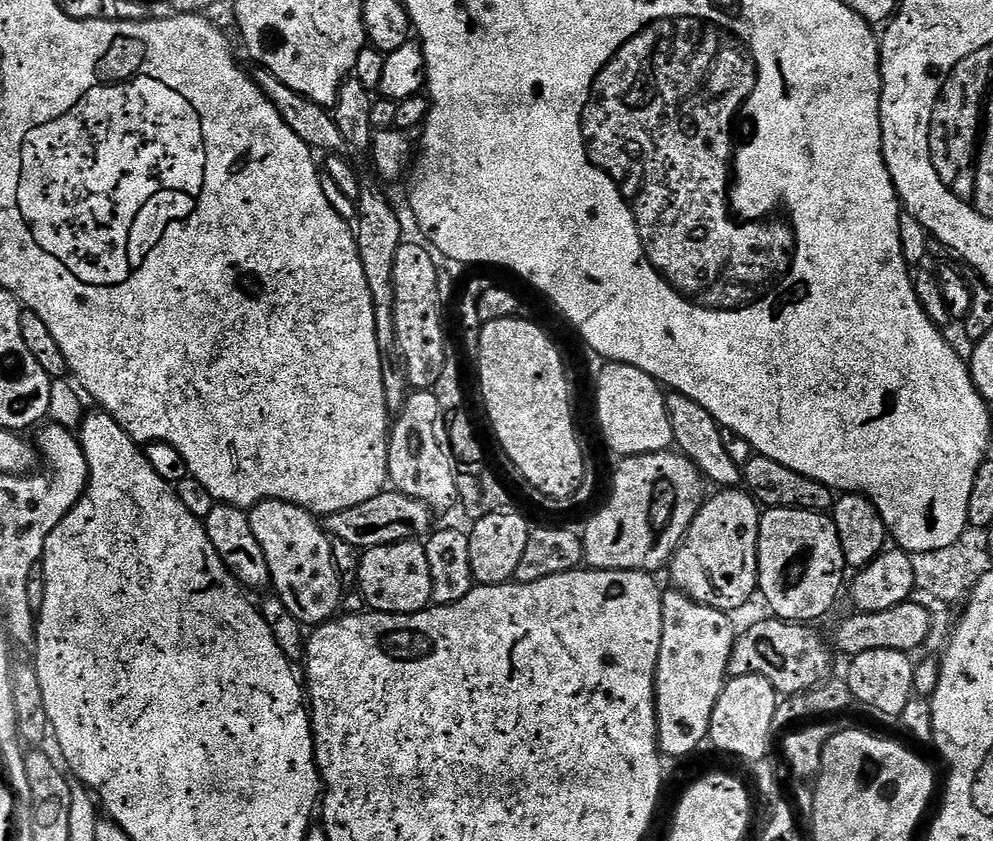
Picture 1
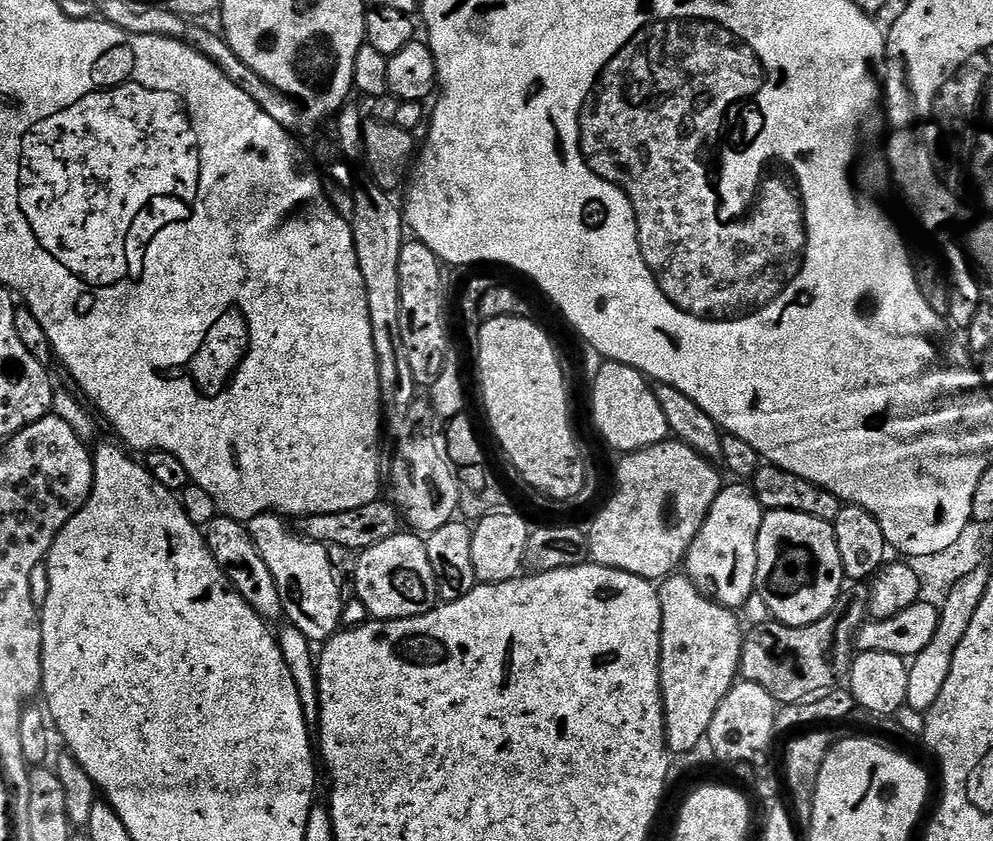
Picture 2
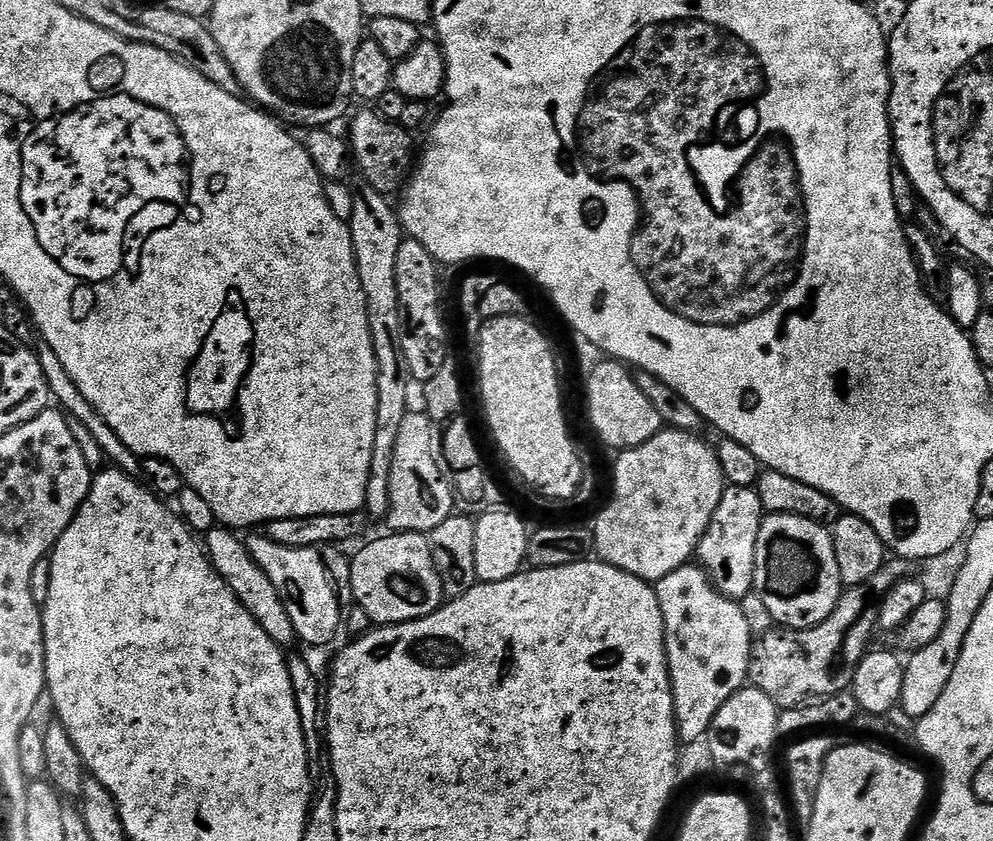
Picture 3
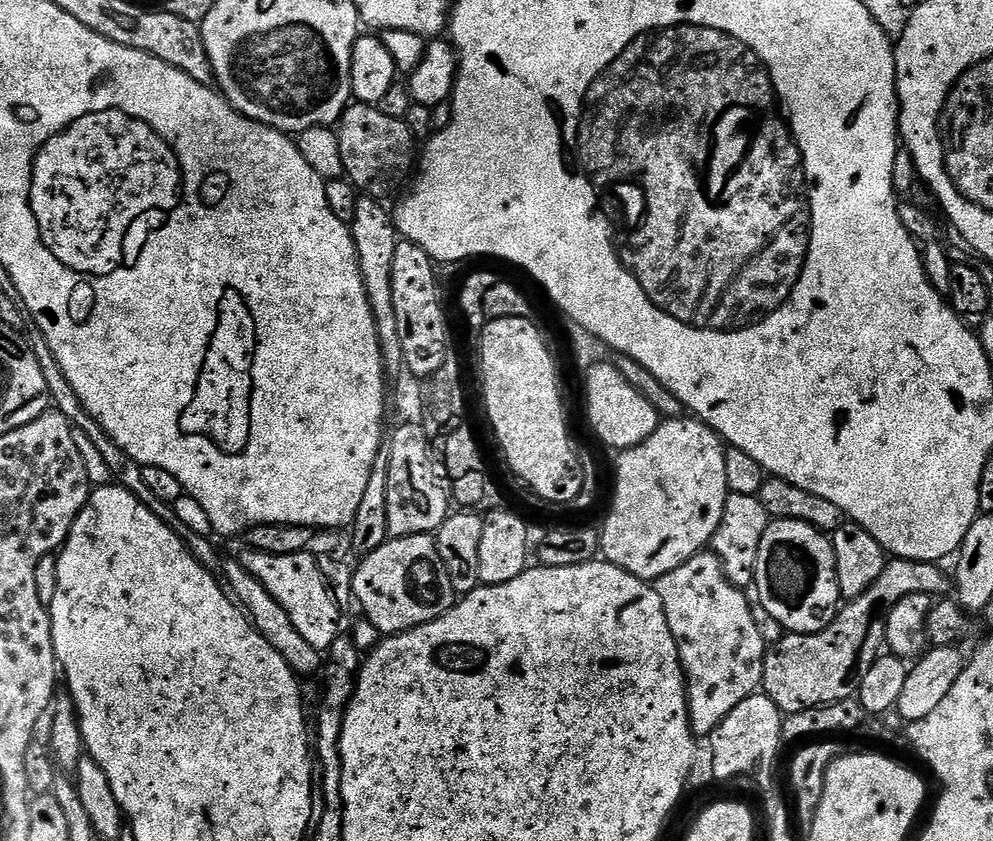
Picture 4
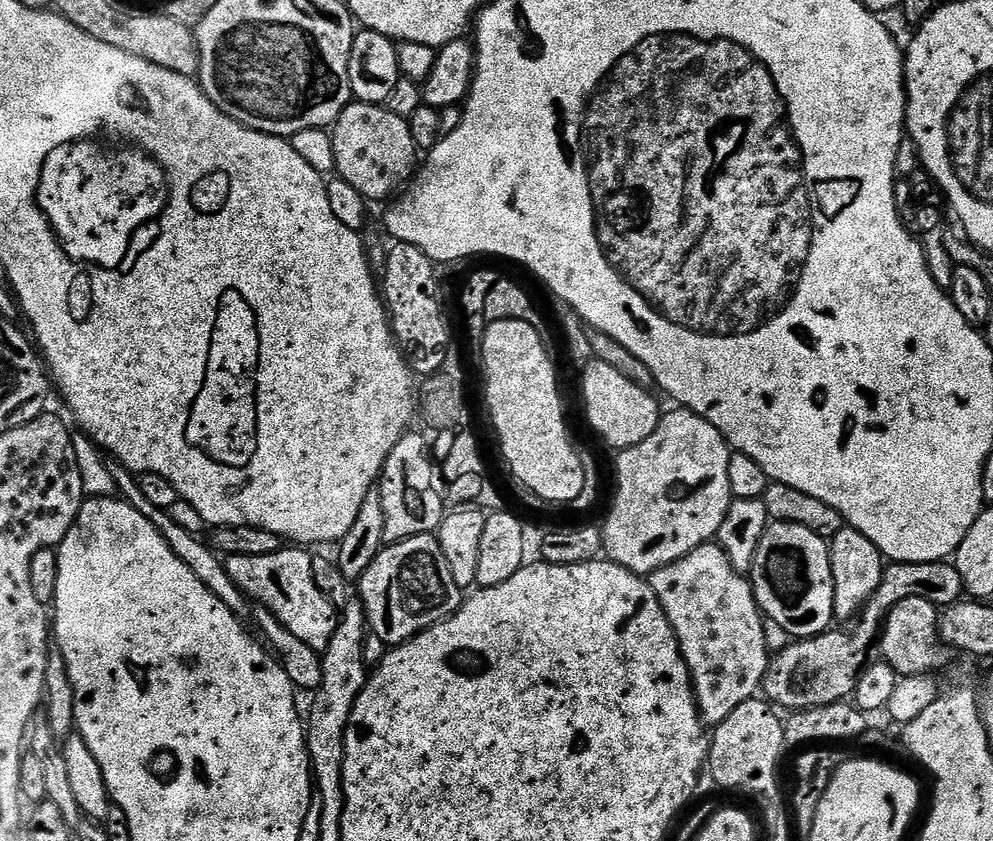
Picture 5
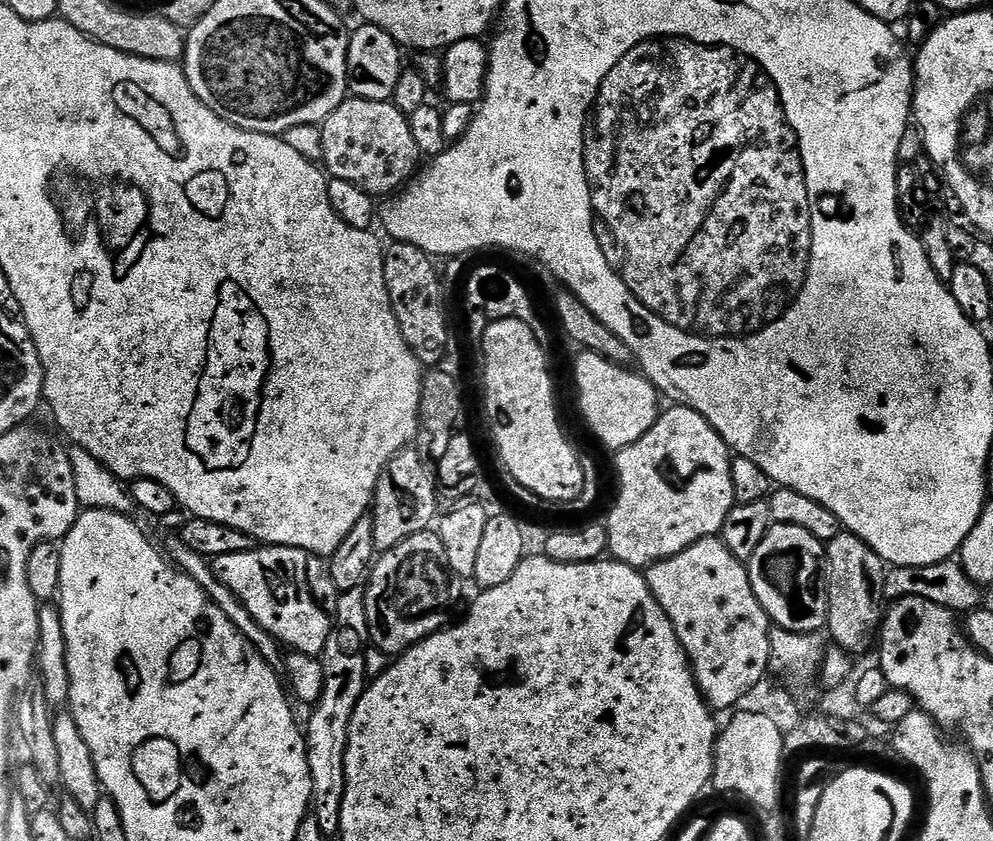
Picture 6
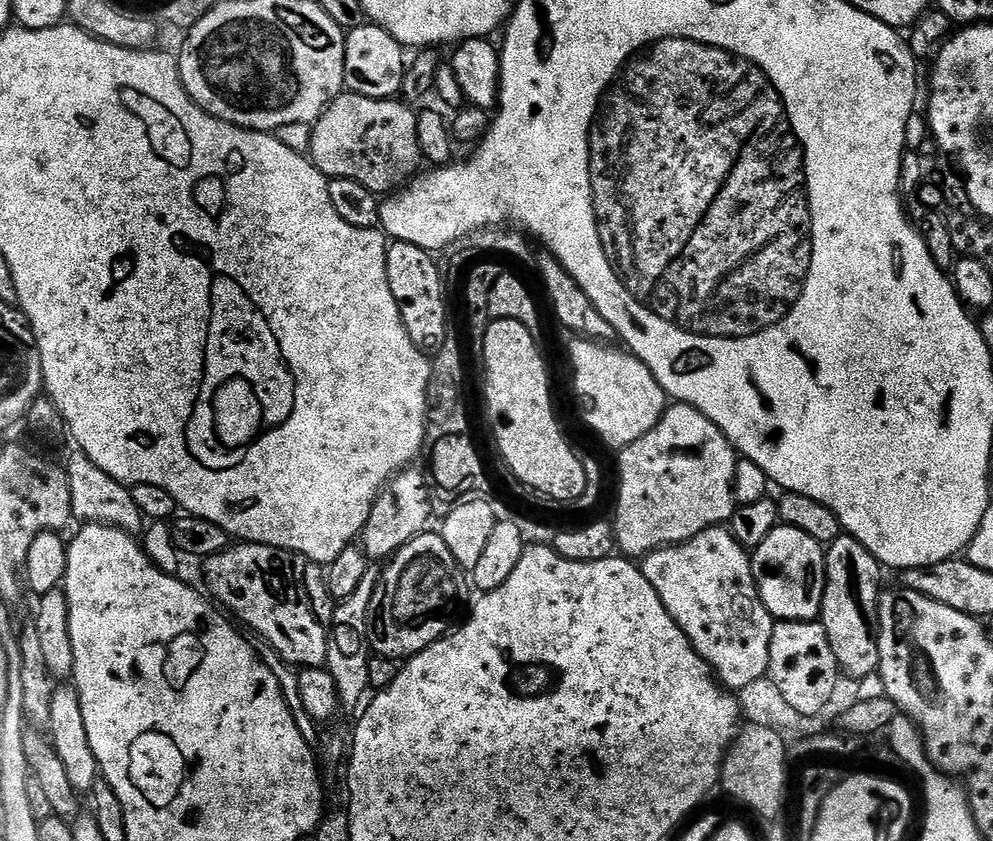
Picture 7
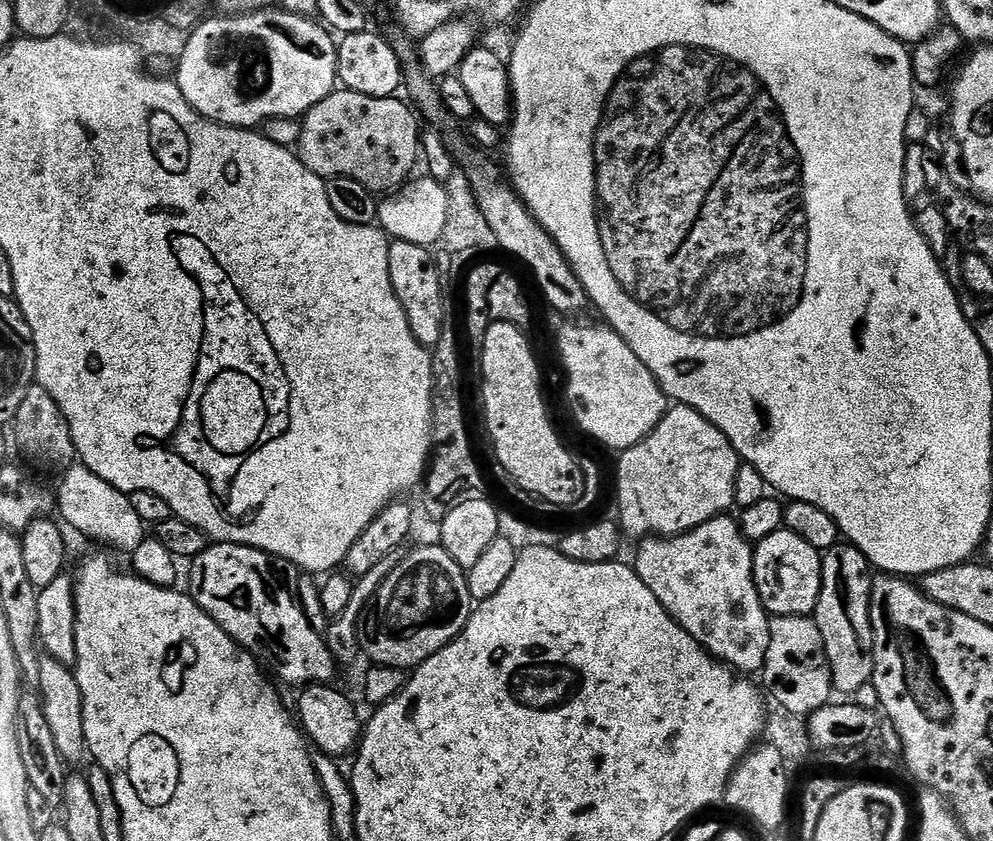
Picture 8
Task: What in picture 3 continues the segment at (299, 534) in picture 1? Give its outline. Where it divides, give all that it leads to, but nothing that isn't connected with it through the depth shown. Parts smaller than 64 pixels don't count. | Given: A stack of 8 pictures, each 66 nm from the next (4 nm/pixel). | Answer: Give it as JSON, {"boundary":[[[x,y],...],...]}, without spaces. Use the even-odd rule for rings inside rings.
{"boundary":[[[266,534],[247,537],[246,543],[254,562],[258,562],[258,566],[266,570],[266,578],[274,582],[274,590],[278,590],[286,606],[286,614],[290,614],[290,622],[294,622],[294,630],[301,641],[328,644],[342,632],[340,597],[336,594],[336,585],[328,577],[321,549],[278,546],[278,542]]]}

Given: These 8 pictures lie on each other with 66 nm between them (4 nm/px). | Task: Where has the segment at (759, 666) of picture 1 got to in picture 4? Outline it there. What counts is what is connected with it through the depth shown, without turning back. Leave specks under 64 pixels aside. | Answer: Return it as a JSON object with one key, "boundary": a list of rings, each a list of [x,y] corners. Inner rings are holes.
{"boundary":[[[889,559],[882,574],[878,574],[878,578],[874,578],[872,585],[858,594],[858,598],[847,601],[830,626],[814,634],[785,634],[765,651],[763,695],[769,696],[784,714],[853,699],[854,684],[848,679],[860,660],[860,651],[872,632],[876,615],[879,612],[880,615],[887,613],[889,608],[902,602],[902,598],[923,597],[923,592],[928,596],[936,596],[932,598],[943,597],[947,588],[949,591],[950,576],[940,568],[943,567],[939,563],[927,560]]]}

